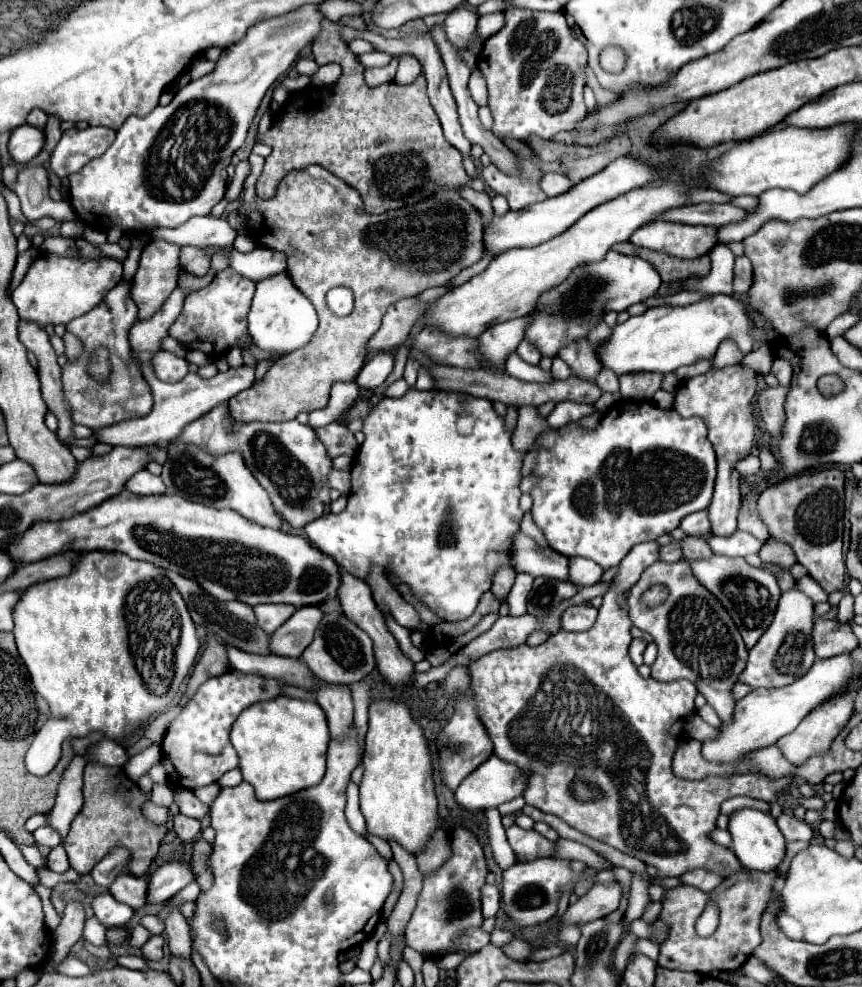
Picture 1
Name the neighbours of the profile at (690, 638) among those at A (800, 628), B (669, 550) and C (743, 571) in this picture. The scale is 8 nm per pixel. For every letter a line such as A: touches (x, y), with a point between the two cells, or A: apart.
A: touches (745, 666)
B: touches (670, 562)
C: touches (719, 601)

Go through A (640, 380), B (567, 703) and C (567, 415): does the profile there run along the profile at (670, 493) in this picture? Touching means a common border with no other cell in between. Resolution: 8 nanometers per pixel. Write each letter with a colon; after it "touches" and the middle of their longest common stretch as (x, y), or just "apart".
A: touches (636, 400)
B: touches (632, 547)
C: touches (563, 425)

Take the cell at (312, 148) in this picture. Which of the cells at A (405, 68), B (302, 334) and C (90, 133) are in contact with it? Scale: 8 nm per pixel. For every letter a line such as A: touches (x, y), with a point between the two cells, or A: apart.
A: touches (408, 83)
B: apart
C: apart

